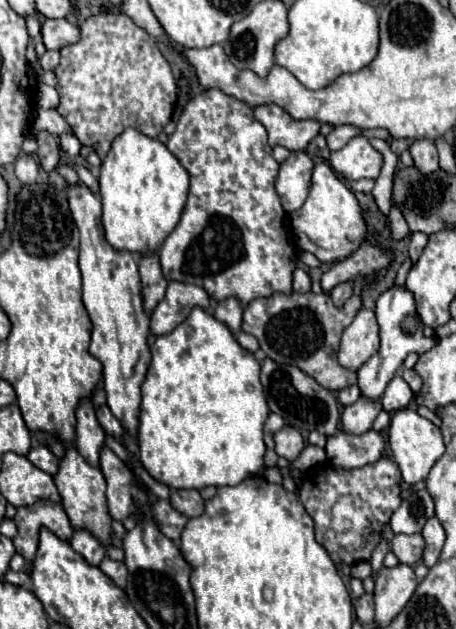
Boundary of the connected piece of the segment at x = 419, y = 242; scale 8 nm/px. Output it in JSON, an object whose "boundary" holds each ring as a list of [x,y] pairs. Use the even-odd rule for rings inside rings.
{"boundary":[[[415,232],[415,234],[411,236],[411,244],[409,244],[409,258],[413,260],[413,264],[419,260],[421,252],[425,250],[427,240],[429,240],[429,236],[427,236],[427,234],[423,234],[423,232]]]}

